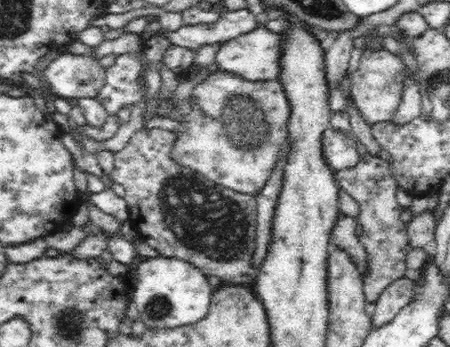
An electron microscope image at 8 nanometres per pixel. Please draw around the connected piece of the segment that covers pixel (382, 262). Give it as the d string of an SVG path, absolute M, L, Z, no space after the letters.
M368 153L354 168L344 168L336 177L339 178L344 192L348 192L360 205L360 214L356 219L364 231L359 238L368 256L368 268L363 275L363 290L364 299L371 307L384 288L409 274L405 264L410 249L407 223L400 219L403 207L396 201L396 187L399 184L394 179L390 164Z

